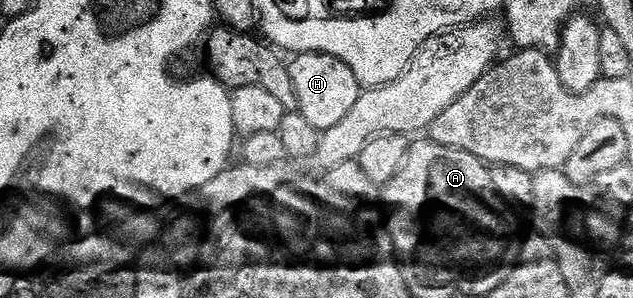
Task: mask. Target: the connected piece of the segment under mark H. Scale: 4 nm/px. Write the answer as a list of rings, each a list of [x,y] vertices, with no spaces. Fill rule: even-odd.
[[[307,52],[292,55],[288,63],[291,84],[295,84],[296,113],[301,114],[311,128],[318,132],[331,128],[339,124],[339,120],[343,120],[351,108],[355,108],[355,100],[359,100],[363,87],[355,72],[351,72],[343,60],[319,52]]]

